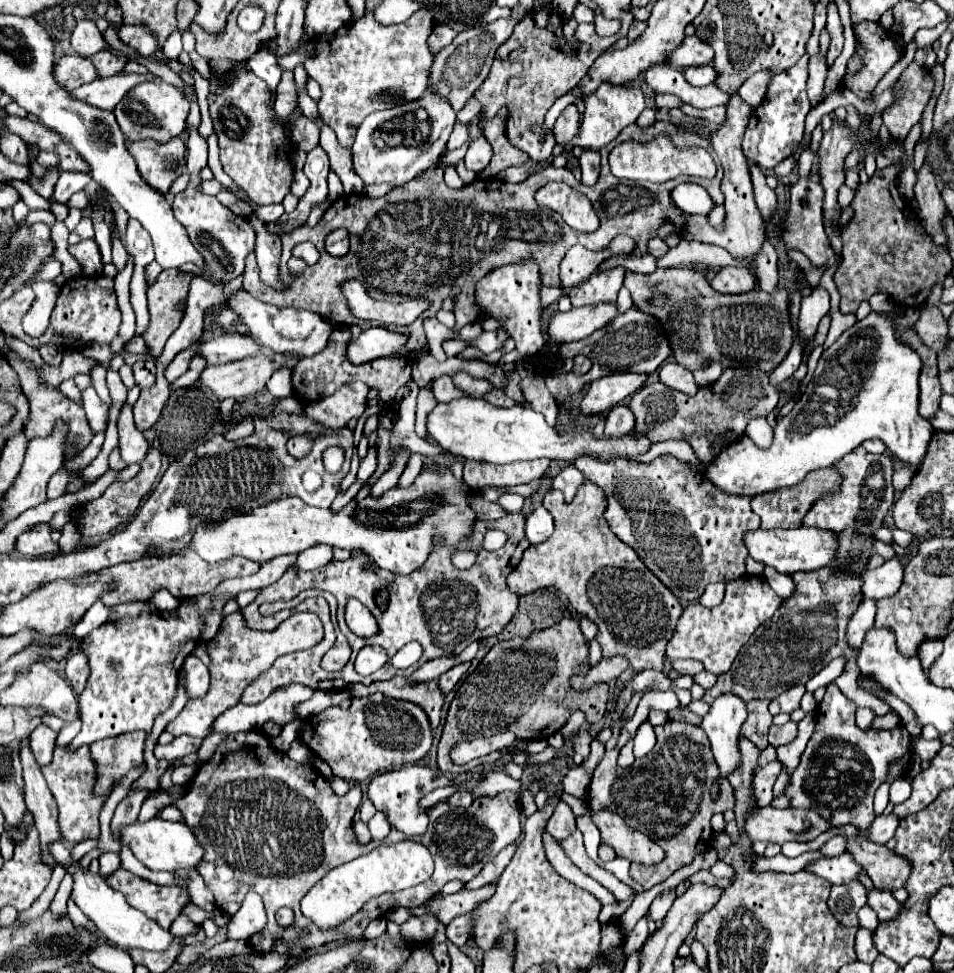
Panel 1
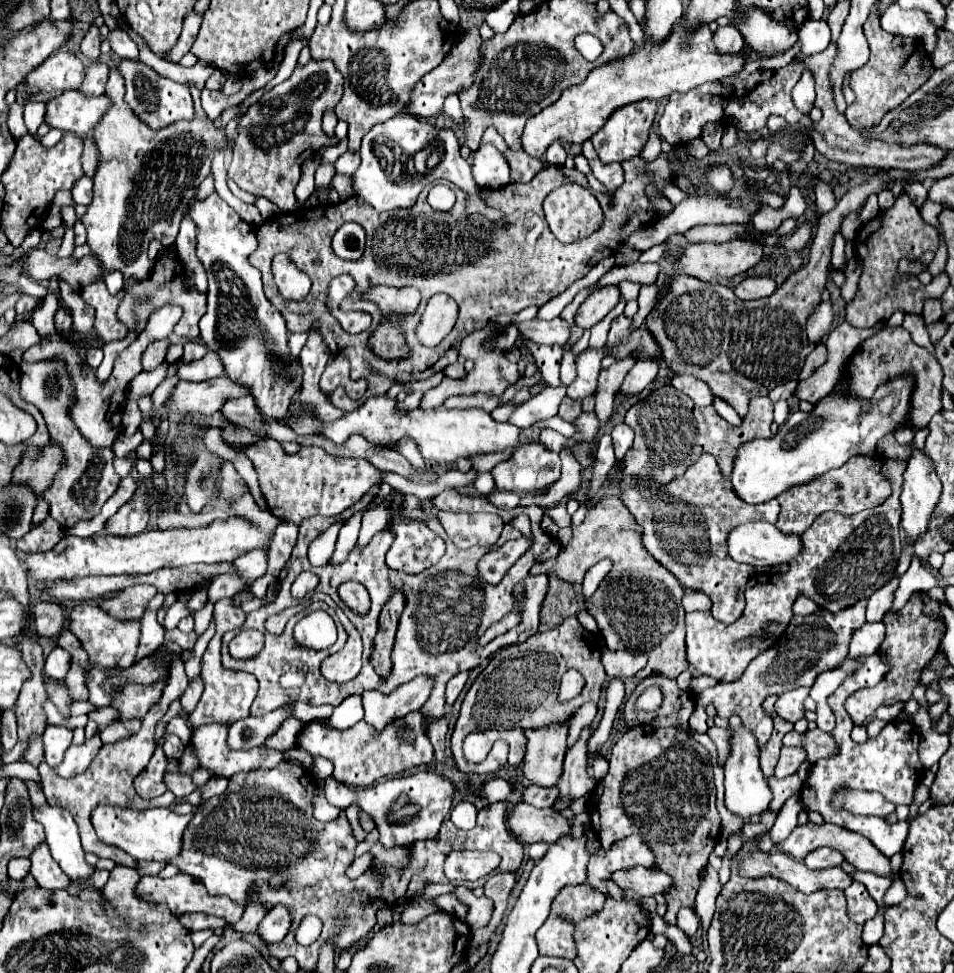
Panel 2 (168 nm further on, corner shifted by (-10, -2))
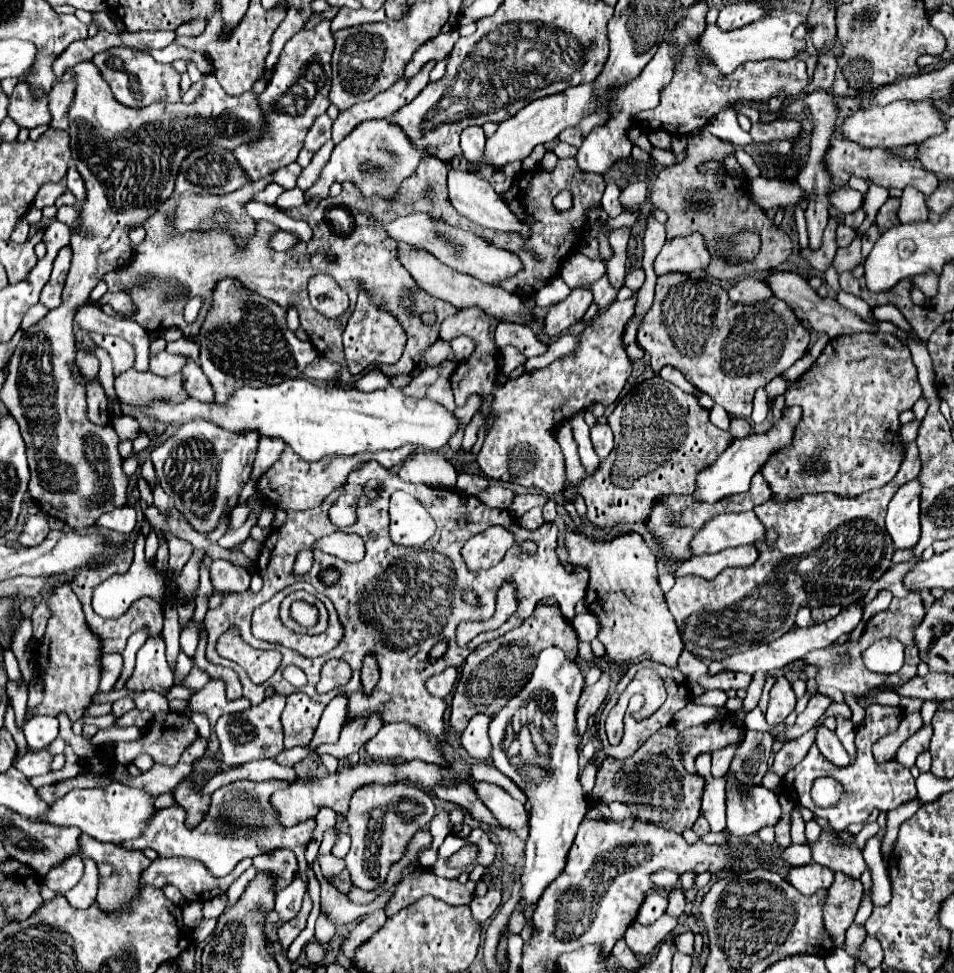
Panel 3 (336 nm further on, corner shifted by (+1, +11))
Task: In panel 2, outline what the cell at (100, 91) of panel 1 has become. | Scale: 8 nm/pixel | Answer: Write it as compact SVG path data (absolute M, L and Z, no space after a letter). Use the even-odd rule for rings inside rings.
M70 90L48 102L46 122L62 132L74 132L88 138L108 108L110 98L106 98L106 94L100 94L98 98L86 98L86 94L78 94L78 90Z

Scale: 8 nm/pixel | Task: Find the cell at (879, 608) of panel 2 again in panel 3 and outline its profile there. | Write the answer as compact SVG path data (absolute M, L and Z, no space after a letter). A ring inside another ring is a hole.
M849 605L847 609L843 609L837 617L833 617L827 623L819 623L819 625L813 625L813 627L807 627L807 629L791 629L789 633L785 633L783 637L775 639L773 643L753 647L753 649L749 649L745 653L735 653L735 655L731 655L731 657L727 657L723 661L711 661L709 663L709 675L717 675L717 673L723 673L723 671L757 673L757 671L775 671L775 669L781 669L787 663L805 657L809 651L829 647L843 633L851 633L851 629L855 629L855 625L861 621L861 617L863 617L863 607L861 605Z

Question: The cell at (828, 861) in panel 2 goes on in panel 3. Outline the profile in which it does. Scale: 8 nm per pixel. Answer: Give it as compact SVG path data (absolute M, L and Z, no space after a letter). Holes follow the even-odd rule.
M791 845L785 853L781 853L781 859L787 867L801 867L811 863L811 849L807 845Z

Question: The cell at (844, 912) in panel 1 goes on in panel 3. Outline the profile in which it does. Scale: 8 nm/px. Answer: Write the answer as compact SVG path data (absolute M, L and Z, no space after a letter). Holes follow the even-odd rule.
M835 873L835 881L827 891L827 901L823 905L823 925L835 947L841 947L845 941L845 931L853 923L853 917L859 909L863 895L863 885L859 879L847 877L845 873Z

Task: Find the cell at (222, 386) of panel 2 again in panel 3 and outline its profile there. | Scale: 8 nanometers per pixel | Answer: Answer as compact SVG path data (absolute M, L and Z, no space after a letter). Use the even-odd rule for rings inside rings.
M129 369L115 377L115 393L119 403L131 403L131 405L143 405L159 397L179 403L183 401L183 397L187 397L179 373L171 377L159 377L153 375L151 371L141 373L135 369Z

